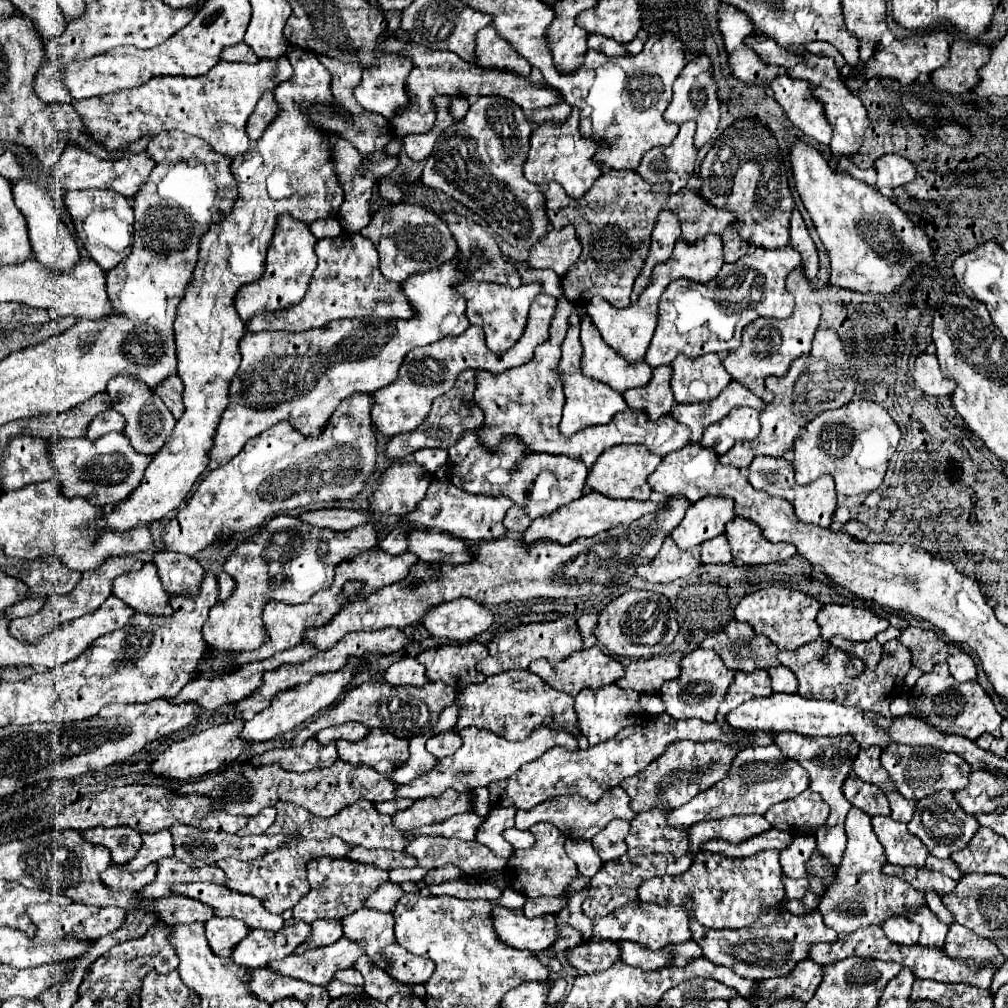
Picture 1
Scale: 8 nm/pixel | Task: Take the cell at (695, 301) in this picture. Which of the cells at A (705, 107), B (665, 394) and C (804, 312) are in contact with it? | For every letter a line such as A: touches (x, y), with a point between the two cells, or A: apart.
A: apart
B: touches (661, 365)
C: touches (769, 317)

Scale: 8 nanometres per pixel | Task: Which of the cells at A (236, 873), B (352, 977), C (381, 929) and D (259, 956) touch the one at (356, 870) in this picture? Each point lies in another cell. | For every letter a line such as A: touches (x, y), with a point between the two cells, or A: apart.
A: touches (308, 879)
B: apart
C: touches (352, 913)
D: touches (301, 920)

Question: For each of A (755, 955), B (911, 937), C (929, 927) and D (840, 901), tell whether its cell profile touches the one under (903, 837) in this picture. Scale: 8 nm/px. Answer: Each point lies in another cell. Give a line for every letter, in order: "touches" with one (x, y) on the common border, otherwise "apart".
A: apart
B: apart
C: apart
D: touches (878, 840)

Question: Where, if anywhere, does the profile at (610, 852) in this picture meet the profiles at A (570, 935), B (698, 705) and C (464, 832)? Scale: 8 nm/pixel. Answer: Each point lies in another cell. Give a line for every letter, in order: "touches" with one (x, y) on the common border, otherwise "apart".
A: apart
B: apart
C: apart

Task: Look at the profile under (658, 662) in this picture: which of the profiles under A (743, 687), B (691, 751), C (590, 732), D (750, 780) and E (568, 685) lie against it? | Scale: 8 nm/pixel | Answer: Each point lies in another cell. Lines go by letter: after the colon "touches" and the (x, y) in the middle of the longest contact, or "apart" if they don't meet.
A: apart
B: apart
C: touches (625, 688)
D: apart
E: touches (622, 676)

